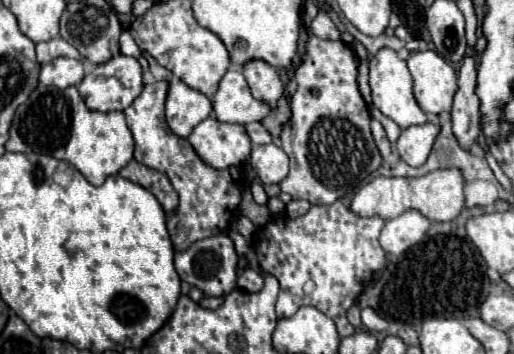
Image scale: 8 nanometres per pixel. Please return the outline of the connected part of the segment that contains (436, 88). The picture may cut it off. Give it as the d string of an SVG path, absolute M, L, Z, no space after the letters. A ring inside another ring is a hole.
M417 50L407 56L407 68L415 84L415 100L423 112L449 112L457 90L455 70L433 50Z

